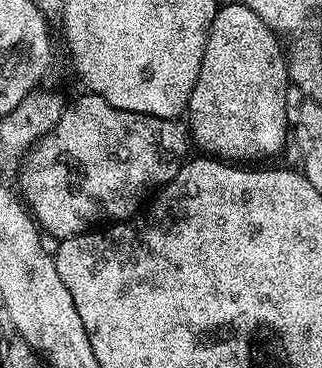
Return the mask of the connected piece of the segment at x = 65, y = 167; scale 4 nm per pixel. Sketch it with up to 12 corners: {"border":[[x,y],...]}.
{"border":[[84,95],[24,157],[58,242],[138,215],[190,155],[180,119]]}

